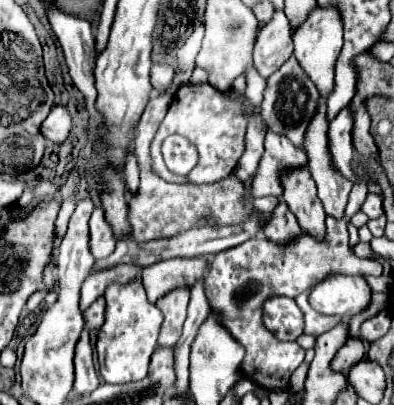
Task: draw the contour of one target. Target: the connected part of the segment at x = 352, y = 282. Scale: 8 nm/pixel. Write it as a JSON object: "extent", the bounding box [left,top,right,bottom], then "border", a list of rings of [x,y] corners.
{"extent":[310,275,372,317],"border":[[[330,275],[310,293],[310,305],[324,315],[352,317],[370,305],[372,289],[364,277]]]}

